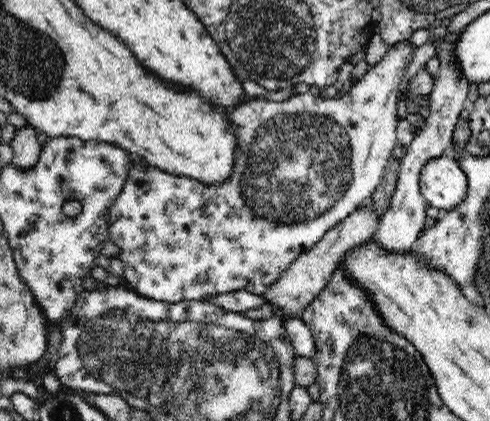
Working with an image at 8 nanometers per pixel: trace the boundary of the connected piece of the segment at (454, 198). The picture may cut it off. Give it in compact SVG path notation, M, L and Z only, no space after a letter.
M439 156L429 160L420 174L420 190L429 206L438 208L442 213L452 210L466 198L468 190L467 176L460 168L459 161L450 157Z

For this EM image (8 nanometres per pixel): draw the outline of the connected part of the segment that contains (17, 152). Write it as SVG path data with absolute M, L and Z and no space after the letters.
M29 123L17 128L9 143L13 150L13 163L20 170L32 168L38 162L40 153L44 152L38 142L37 132Z

